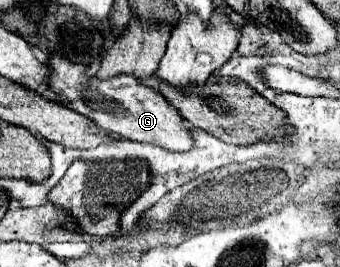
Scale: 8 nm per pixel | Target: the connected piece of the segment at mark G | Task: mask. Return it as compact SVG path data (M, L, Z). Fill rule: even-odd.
M60 54L48 56L48 68L50 74L46 84L56 94L56 100L90 118L104 132L118 134L126 140L156 144L172 152L186 152L192 148L192 138L184 128L180 114L164 100L158 90L142 84L136 76L120 74L100 80L96 76L88 76L88 70L82 64L70 62Z

